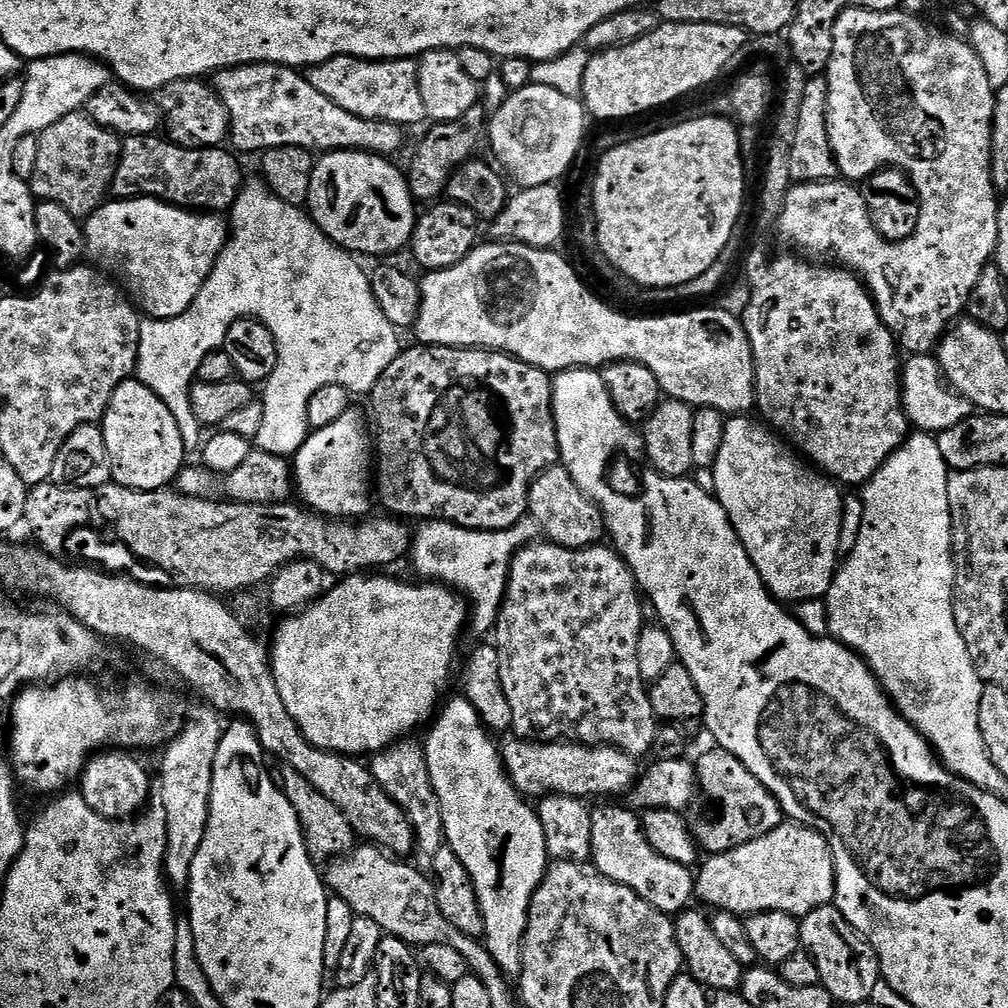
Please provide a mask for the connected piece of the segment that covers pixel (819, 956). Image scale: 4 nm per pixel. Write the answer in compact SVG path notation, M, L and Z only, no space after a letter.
M824 904L800 920L800 943L803 951L814 958L818 966L820 984L833 1001L840 1004L868 1004L874 986L880 981L880 960L872 945L861 936L858 929L832 904Z

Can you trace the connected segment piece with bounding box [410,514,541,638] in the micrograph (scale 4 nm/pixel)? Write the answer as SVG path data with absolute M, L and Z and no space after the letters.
M526 514L514 526L497 532L475 532L472 528L459 528L457 524L443 522L424 522L417 528L420 529L414 532L410 560L424 575L421 577L439 582L467 597L471 601L470 628L480 638L487 637L484 635L495 629L500 607L504 605L512 559L541 535L539 526Z

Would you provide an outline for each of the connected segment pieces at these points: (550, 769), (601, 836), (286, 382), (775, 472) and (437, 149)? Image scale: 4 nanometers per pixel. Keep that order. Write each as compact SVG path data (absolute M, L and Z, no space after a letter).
M511 738L502 744L502 763L508 779L525 798L557 796L616 796L627 793L638 779L637 761L621 748L579 742L537 742Z
M597 807L593 811L591 863L606 878L634 890L634 894L650 902L650 906L659 912L679 914L685 911L691 905L688 903L694 900L696 890L693 869L670 858L662 858L645 838L641 817L624 808Z
M248 182L241 187L239 196L232 203L231 216L228 242L192 305L180 316L169 320L148 318L141 323L136 372L140 383L154 390L154 394L166 402L166 410L174 414L174 422L178 422L178 431L182 433L185 453L199 453L202 448L202 425L198 418L194 418L194 410L190 406L190 394L198 366L207 352L223 349L228 328L235 320L259 320L267 326L270 334L274 334L278 346L280 416L262 420L254 444L259 451L292 458L310 435L306 406L314 390L337 384L349 394L371 393L386 366L390 366L390 362L394 362L394 358L402 351L402 343L396 337L396 325L388 321L386 314L382 314L374 298L368 272L356 265L355 255L333 244L307 211L282 202L263 183Z
M736 414L724 425L722 448L710 469L714 495L726 510L732 529L748 551L765 588L777 600L799 602L827 597L842 556L838 550L844 505L844 496L839 492L841 489L827 475L805 463L779 435L773 434L763 423L755 424L748 419L752 418Z
M477 106L466 110L462 118L441 120L431 125L432 129L424 136L424 141L416 148L412 161L406 167L408 189L412 192L413 200L417 202L436 202L445 195L448 180L453 172L465 161L477 155L476 147L486 132L486 112Z

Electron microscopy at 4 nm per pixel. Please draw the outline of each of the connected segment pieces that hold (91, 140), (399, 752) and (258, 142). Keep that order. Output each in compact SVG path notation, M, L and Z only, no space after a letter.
M80 110L54 122L38 136L38 158L30 181L33 197L37 201L58 202L62 210L70 210L77 218L91 216L109 195L121 143L119 135Z
M397 742L383 752L375 753L371 757L370 767L372 777L382 791L404 811L412 824L415 855L420 855L421 865L428 866L438 854L438 850L446 844L442 810L438 806L438 794L434 794L434 786L430 782L430 770L423 747L419 743L408 743L412 742Z
M240 64L236 68L221 68L214 80L214 91L228 111L230 144L237 153L263 154L269 148L298 146L316 154L359 150L392 158L404 144L405 129L401 125L358 118L358 114L334 106L326 94L310 86L307 75L286 64Z

